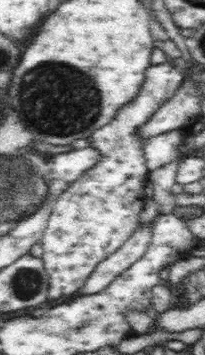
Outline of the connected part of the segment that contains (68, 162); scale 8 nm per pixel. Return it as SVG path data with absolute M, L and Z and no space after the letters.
M88 147L82 150L72 150L68 154L54 156L50 164L50 174L46 178L50 180L66 180L69 184L76 181L88 168L96 166L98 160L102 160L102 153L96 148Z

